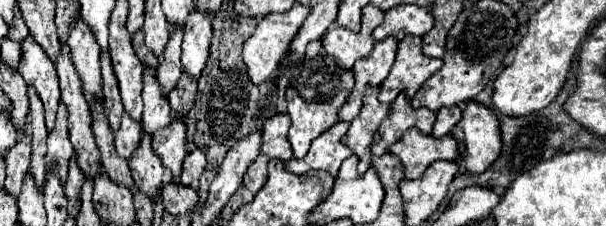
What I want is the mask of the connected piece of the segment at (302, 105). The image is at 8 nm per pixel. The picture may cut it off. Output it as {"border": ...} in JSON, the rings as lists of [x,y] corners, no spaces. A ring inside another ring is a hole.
{"border":[[[317,55],[313,59],[299,59],[287,71],[287,113],[291,117],[289,129],[289,143],[293,147],[293,157],[305,157],[309,143],[321,135],[325,129],[333,127],[339,117],[341,105],[345,105],[349,93],[353,91],[353,71],[351,69],[337,69],[337,63],[329,55]]]}

